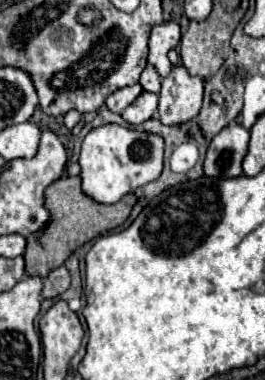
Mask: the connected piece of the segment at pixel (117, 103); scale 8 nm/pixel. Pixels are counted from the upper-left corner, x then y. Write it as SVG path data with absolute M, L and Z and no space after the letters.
M136 83L136 85L130 85L130 87L124 87L124 89L118 89L114 91L108 99L106 99L106 107L112 111L112 113L122 113L138 95L142 93L142 87Z

